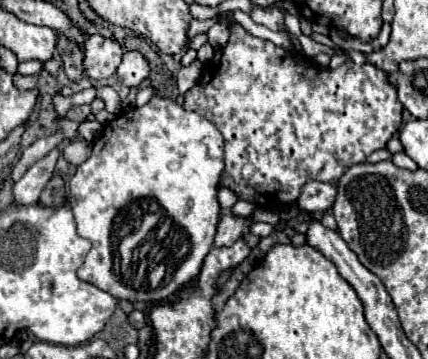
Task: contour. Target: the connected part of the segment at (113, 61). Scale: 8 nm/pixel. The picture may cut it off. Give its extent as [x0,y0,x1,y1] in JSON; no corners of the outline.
[84,35,124,79]

